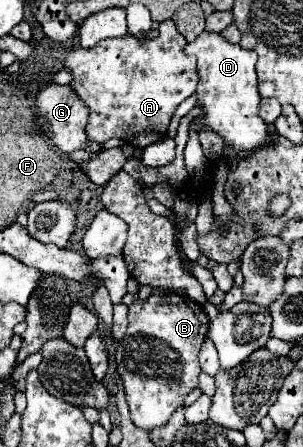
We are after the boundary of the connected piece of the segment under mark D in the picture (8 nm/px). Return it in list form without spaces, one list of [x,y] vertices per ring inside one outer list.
[[[202,32],[194,42],[186,44],[184,54],[196,56],[198,60],[198,106],[202,108],[202,124],[200,120],[194,120],[192,126],[196,130],[210,128],[216,132],[226,146],[230,146],[236,154],[248,156],[256,150],[262,150],[272,144],[272,134],[268,132],[268,124],[258,114],[258,88],[256,88],[256,52],[244,50],[238,44],[226,42],[220,34],[208,34]]]

